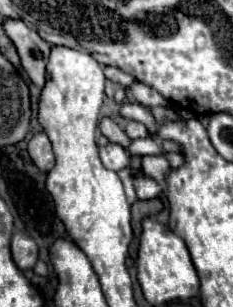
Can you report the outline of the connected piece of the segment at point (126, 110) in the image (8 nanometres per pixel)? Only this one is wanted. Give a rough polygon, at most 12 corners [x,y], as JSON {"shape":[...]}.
{"shape":[[123,103],[119,115],[157,127],[155,117],[139,103]]}

